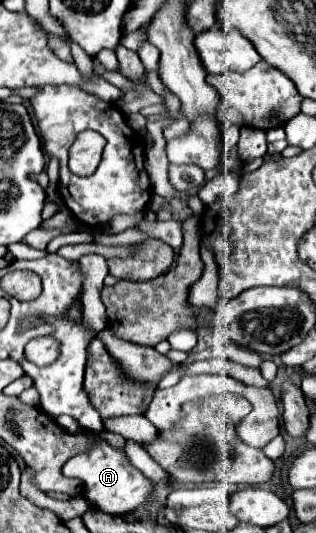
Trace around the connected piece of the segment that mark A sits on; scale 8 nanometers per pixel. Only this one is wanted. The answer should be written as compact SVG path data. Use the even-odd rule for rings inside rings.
M98 434L93 446L88 452L82 452L74 458L70 458L64 464L64 476L82 480L84 495L89 506L114 516L124 516L134 512L142 502L146 502L152 482L142 472L138 472L134 466L130 466L124 452L114 450L110 444L104 441Z

